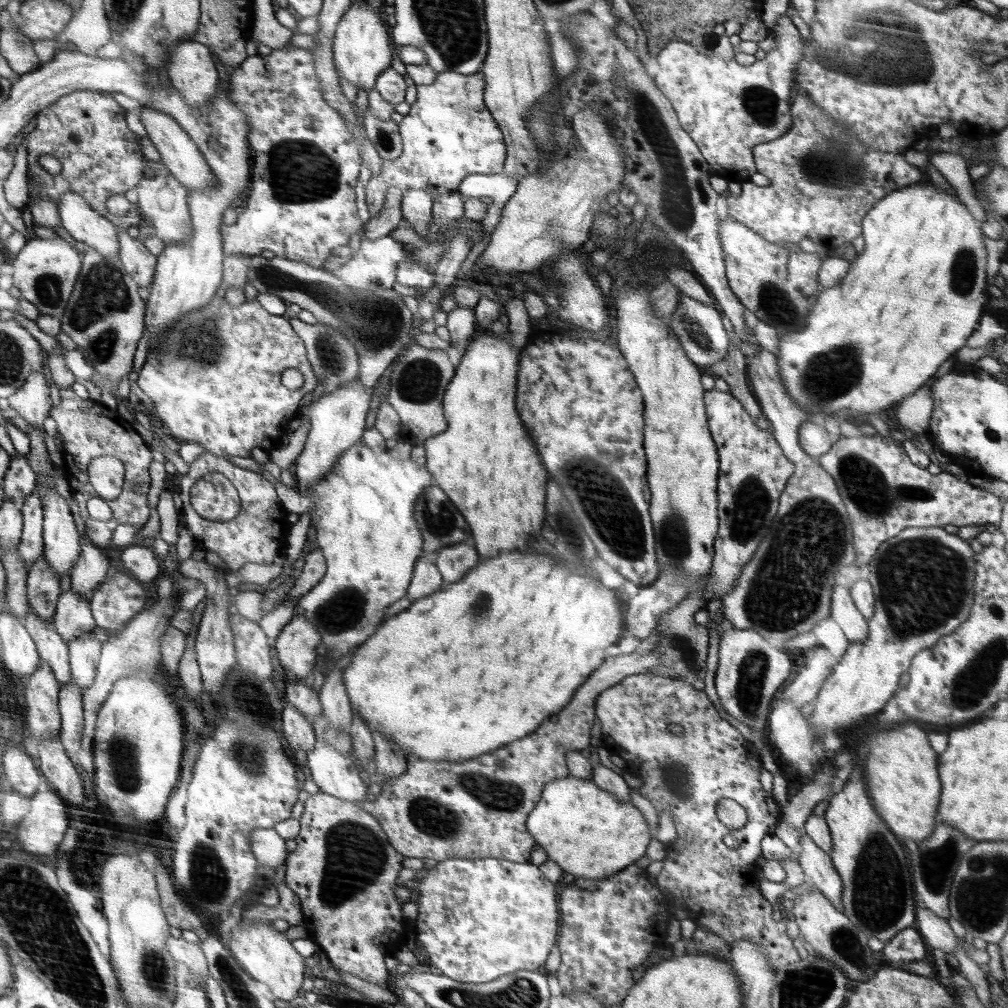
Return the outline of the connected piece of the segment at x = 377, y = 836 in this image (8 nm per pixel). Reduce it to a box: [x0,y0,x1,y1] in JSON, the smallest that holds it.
[284,791,406,987]

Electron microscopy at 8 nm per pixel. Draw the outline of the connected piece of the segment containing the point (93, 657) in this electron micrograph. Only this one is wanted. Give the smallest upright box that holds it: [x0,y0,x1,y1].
[70,631,103,690]

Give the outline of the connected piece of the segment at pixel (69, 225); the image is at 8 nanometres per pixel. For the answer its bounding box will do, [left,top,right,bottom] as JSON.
[59,191,122,255]

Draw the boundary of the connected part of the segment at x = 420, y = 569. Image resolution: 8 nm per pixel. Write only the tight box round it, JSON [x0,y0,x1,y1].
[406,555,444,602]

